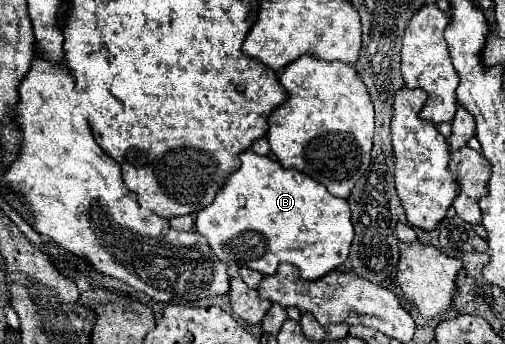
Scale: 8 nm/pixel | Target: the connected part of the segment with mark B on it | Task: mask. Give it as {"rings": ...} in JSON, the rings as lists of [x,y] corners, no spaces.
{"rings":[[[247,149],[239,155],[239,159],[241,167],[225,181],[225,185],[215,195],[213,203],[195,215],[195,231],[207,239],[211,251],[225,265],[249,267],[261,271],[263,275],[273,275],[279,263],[283,261],[299,267],[303,279],[319,279],[335,267],[339,267],[347,259],[353,241],[349,203],[341,197],[331,195],[315,179],[303,175],[297,169],[285,169],[271,157],[263,157]]]}

